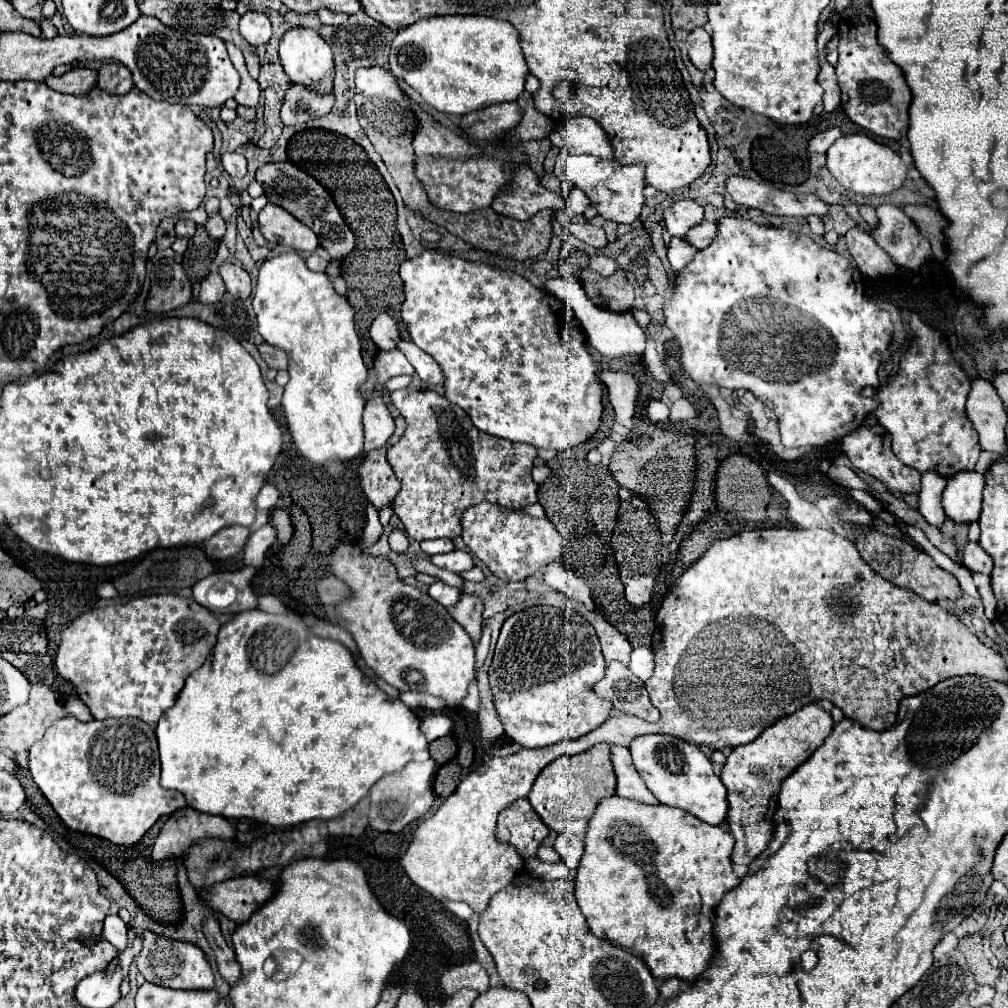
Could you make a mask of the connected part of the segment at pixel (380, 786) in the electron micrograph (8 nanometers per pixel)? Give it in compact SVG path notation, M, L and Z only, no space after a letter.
M430 758L426 762L408 762L400 772L388 774L380 778L370 790L370 826L378 832L400 832L406 824L424 816L436 802L434 794L434 776L438 772L438 764Z

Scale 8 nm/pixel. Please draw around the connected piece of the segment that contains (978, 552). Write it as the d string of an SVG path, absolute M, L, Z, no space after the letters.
M970 542L964 548L964 566L968 566L972 572L990 574L990 570L992 570L992 558L982 550L980 544Z

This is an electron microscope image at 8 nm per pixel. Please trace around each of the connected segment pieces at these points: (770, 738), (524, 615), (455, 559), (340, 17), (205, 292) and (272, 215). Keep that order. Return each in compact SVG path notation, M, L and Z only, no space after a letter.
M808 704L766 728L754 742L738 746L730 752L720 778L728 788L728 824L732 836L736 838L732 862L750 864L768 848L774 838L774 812L778 810L782 780L824 744L824 740L832 734L832 724L830 712L826 712L820 704Z
M534 606L512 614L496 644L490 666L490 686L494 692L494 706L506 734L524 748L544 748L562 740L586 736L610 718L612 702L594 694L592 686L604 676L606 664L600 652L600 642L594 628L580 614L568 614L554 606Z
M452 550L448 554L438 554L438 556L432 556L430 562L438 568L446 568L450 572L456 572L456 574L462 574L470 568L474 568L474 560L468 552L462 552L462 550Z
M318 10L318 16L322 20L322 24L342 24L348 14L340 14L340 12L332 12L332 10Z
M210 274L204 282L202 282L202 288L200 288L200 302L202 304L216 304L222 300L226 292L226 286L220 278L220 274Z
M266 204L258 214L258 222L262 236L268 242L286 244L294 250L304 252L314 252L318 248L316 234L308 226L302 226L302 222L298 222L292 214L286 214L286 210L280 206Z

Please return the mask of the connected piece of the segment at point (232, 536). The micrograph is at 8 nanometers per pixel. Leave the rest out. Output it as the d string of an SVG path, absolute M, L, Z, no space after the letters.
M228 526L214 534L214 538L204 542L204 550L212 560L228 560L242 552L246 540L250 536L250 528L246 526Z

